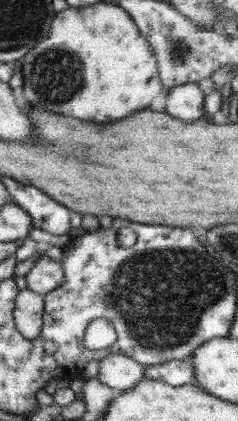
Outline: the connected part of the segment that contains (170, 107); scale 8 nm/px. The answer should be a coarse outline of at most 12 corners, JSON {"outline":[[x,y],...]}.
{"outline":[[196,83],[170,87],[164,112],[185,122],[202,118]]}

